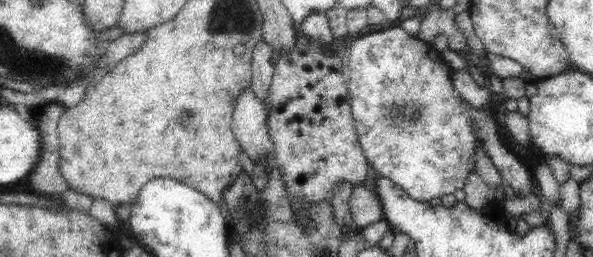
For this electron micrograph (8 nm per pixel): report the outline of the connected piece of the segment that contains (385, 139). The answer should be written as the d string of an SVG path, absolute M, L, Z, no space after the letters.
M386 25L383 30L361 36L351 43L349 69L349 102L365 157L372 169L403 188L405 195L428 202L463 189L467 175L474 171L477 147L486 151L499 171L502 183L511 186L515 195L523 197L531 192L533 176L530 169L503 143L491 110L477 109L461 98L453 87L452 69L443 62L432 44L411 36L401 25Z

